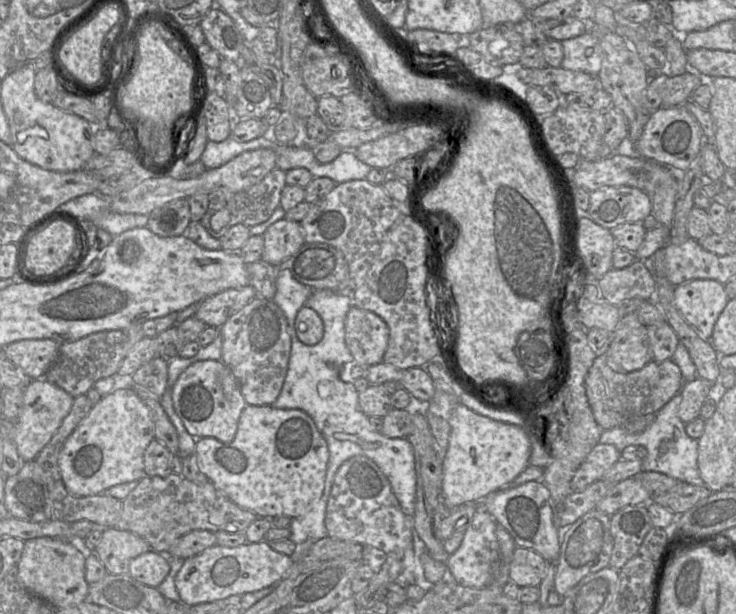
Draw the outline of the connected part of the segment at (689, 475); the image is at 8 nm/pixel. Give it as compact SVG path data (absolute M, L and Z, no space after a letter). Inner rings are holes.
M681 392L673 396L656 412L654 420L643 432L630 433L623 426L603 430L599 443L614 445L620 452L629 445L644 446L647 449L647 456L642 459L643 471L661 472L683 483L706 486L699 474L698 440L688 436L685 431L685 424L679 418L681 399ZM660 447L666 447L664 453L660 451Z

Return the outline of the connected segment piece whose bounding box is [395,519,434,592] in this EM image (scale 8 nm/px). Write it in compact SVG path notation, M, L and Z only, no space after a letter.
M413 519L413 549L408 549L404 553L404 555L402 556L403 570L400 572L400 574L396 578L396 580L395 580L396 584L398 584L399 586L401 586L404 589L406 589L409 585L417 585L417 586L421 587L425 592L427 592L428 590L432 589L434 584L429 582L425 578L424 568L423 568L422 563L421 563L421 555L424 552L427 552L426 547L425 547L424 542L419 537L418 533L414 530L414 519Z

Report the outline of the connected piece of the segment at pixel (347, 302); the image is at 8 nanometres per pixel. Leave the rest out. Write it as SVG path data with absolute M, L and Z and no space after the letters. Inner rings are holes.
M263 260L247 263L247 272L251 282L275 279L276 293L273 301L284 312L291 337L291 354L288 372L282 390L273 406L279 409L299 409L306 412L315 422L324 436L329 450L329 461L323 495L316 506L306 515L292 518L290 540L301 544L307 539L313 543L328 536L325 526L325 514L335 475L341 465L354 456L366 456L374 461L388 478L392 490L403 512L413 516L416 506L416 471L414 449L408 438L388 438L375 431L369 417L359 404L359 392L353 385L351 369L357 364L345 342L345 320L353 306L349 292L337 292L331 289L313 289L298 282L287 269L277 267ZM307 305L315 310L323 320L324 336L313 346L302 343L297 337L295 319L299 310Z

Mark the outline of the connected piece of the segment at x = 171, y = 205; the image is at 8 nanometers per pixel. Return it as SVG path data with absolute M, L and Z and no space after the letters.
M177 199L156 208L149 215L147 227L161 237L184 235L191 223L188 199Z

